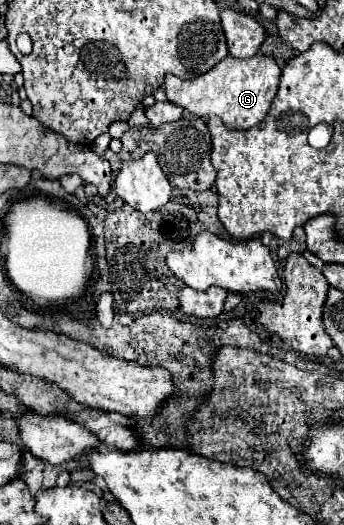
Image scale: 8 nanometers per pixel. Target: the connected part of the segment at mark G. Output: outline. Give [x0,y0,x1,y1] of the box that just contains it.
[164,54,280,130]

